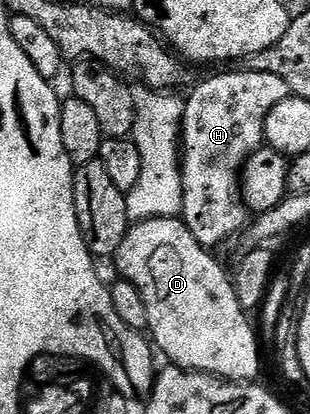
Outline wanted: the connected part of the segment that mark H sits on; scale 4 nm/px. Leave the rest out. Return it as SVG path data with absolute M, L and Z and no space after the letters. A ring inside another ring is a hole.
M243 67L240 73L219 73L216 77L211 77L208 81L201 82L191 94L186 94L185 104L183 106L183 127L181 130L181 164L183 166L183 212L181 214L181 220L193 235L193 239L197 239L197 243L201 243L205 247L215 247L211 245L219 245L222 241L227 241L230 237L237 236L243 228L243 232L248 228L249 210L247 204L243 202L241 170L247 164L248 157L253 156L257 150L264 148L263 124L269 115L269 111L273 111L273 107L277 107L277 103L281 103L281 99L289 96L292 96L291 88L287 86L285 79L281 79L281 75L269 75L261 71L253 71L249 67Z

